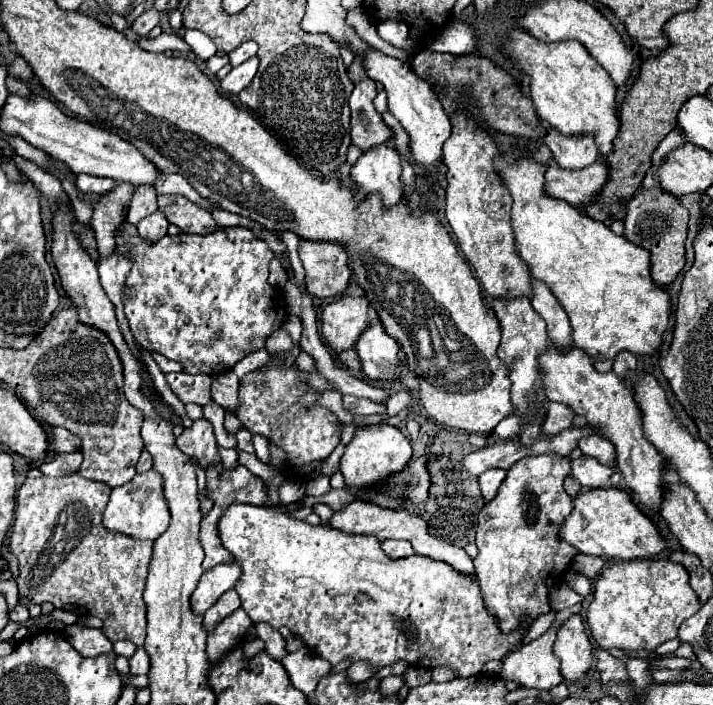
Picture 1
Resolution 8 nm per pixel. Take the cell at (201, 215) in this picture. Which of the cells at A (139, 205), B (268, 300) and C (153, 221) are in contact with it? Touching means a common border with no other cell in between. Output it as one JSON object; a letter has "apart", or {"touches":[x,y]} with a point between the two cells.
{"A":{"touches":[156,202]},"B":{"touches":[199,234]},"C":{"touches":[165,216]}}

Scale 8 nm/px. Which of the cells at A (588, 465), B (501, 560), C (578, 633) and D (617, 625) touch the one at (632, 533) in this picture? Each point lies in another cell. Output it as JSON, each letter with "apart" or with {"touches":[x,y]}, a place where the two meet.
{"A":{"touches":[596,488]},"B":{"touches":[560,529]},"C":"apart","D":{"touches":[634,559]}}

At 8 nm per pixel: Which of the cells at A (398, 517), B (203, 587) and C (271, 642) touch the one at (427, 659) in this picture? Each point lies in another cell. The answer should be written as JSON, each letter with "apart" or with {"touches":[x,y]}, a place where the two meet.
{"A":{"touches":[444,562]},"B":{"touches":[240,572]},"C":{"touches":[267,624]}}

